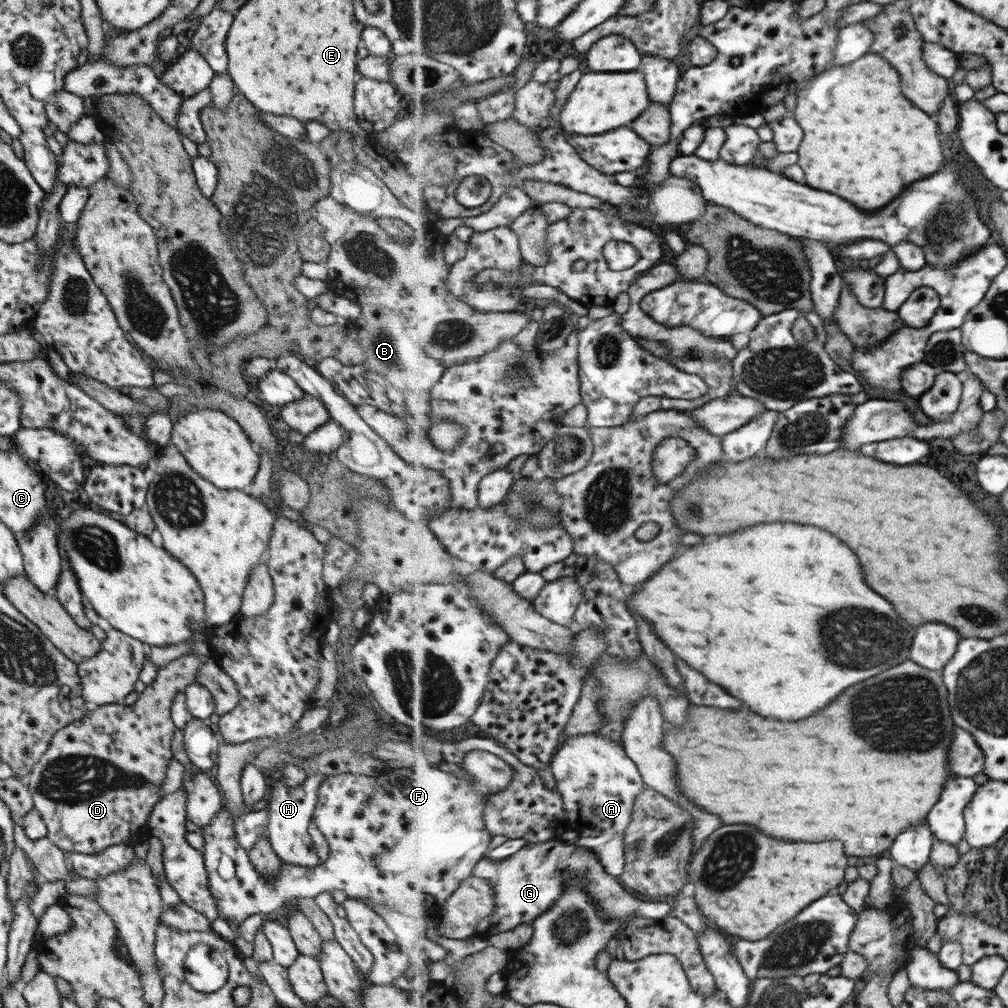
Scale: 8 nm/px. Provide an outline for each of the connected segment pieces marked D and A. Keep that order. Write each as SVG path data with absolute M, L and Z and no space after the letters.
M189 652L185 656L178 657L171 660L168 664L157 670L157 676L150 684L145 685L142 692L138 693L138 697L132 705L123 705L121 702L109 703L106 705L96 706L94 708L87 708L87 712L78 718L76 721L69 723L67 726L61 727L57 732L48 740L45 752L35 761L31 767L24 782L30 794L32 807L39 813L41 820L46 826L46 837L59 849L65 852L76 852L79 854L95 854L103 850L106 846L113 846L116 844L138 844L150 838L149 828L146 826L146 820L155 803L163 797L158 792L158 786L161 784L165 776L165 769L169 759L171 758L171 751L169 749L169 742L174 732L174 724L170 717L170 704L171 699L175 696L176 691L183 691L187 685L194 682L194 674L199 670L199 666L207 660L208 656L197 657L191 655Z
M587 733L568 737L553 757L549 769L554 775L556 787L563 795L563 804L568 812L569 823L583 824L576 844L589 849L597 856L604 871L618 879L624 873L626 865L625 831L632 821L632 810L637 802L637 795L640 795L647 786L637 763L629 758L622 743L596 733Z

